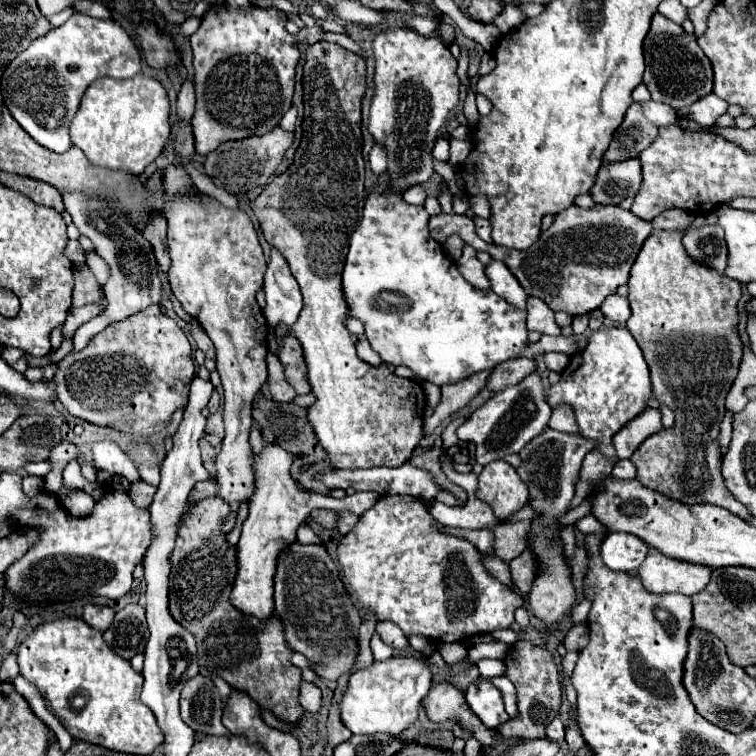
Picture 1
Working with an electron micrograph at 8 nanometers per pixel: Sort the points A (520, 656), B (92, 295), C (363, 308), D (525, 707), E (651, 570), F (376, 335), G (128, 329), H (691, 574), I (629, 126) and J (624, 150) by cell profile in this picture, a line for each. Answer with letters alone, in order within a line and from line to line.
A D
B
C F
E H
G
I J

